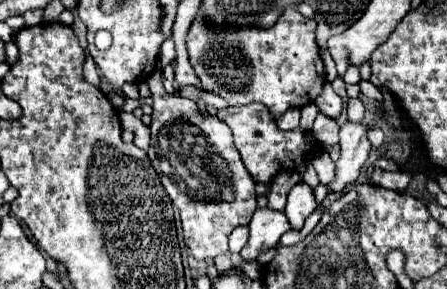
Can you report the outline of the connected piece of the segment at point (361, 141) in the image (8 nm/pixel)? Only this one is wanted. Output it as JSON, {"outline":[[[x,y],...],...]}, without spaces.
{"outline":[[[347,122],[341,126],[341,158],[337,160],[337,178],[335,182],[327,184],[329,190],[343,190],[347,184],[353,184],[365,164],[371,142],[367,140],[367,126]]]}

